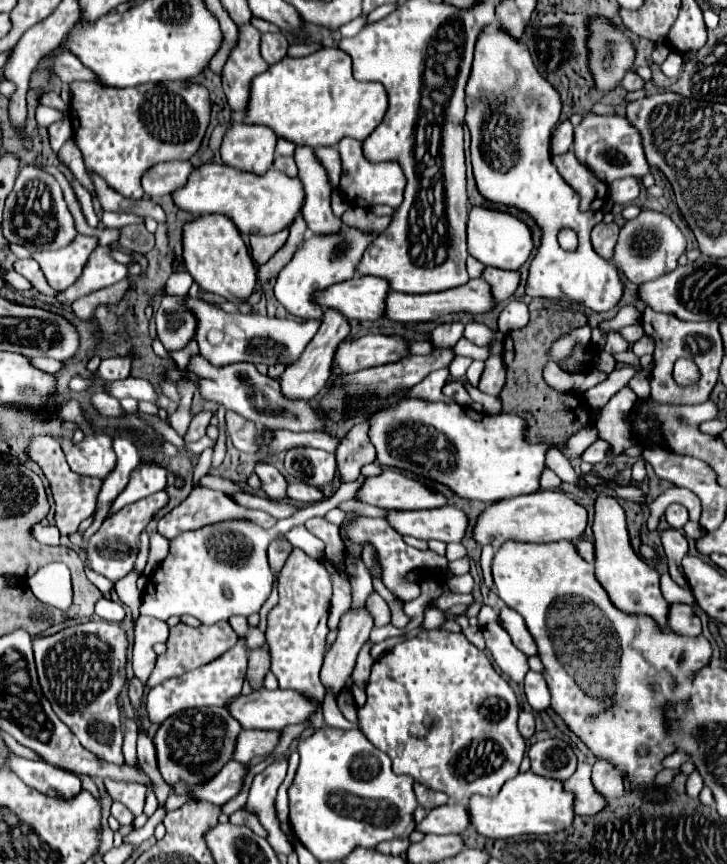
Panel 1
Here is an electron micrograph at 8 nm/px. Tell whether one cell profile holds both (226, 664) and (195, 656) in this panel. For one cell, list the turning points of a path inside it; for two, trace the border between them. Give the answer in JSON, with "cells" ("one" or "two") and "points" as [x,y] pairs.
{"cells":"two","points":[[177,677],[184,675],[187,671],[192,671],[207,665],[207,663],[212,663],[215,659],[229,651],[229,649],[235,647],[240,640]]}

